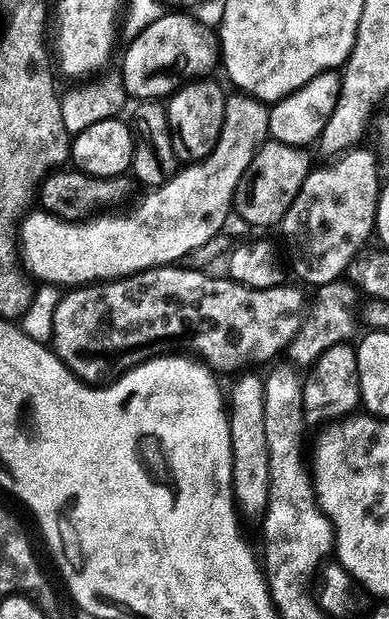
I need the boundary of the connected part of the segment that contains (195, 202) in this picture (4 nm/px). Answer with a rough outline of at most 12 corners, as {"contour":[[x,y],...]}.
{"contour":[[267,115],[129,214],[28,211],[28,273],[76,288],[182,261],[224,229]]}

